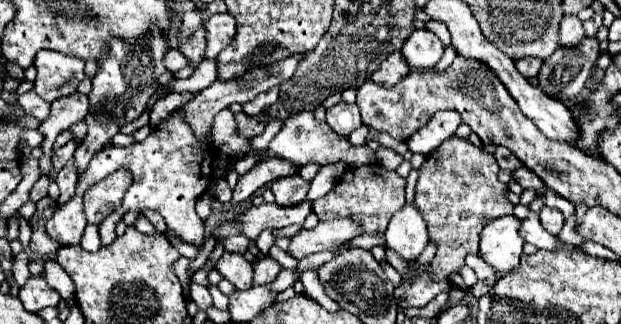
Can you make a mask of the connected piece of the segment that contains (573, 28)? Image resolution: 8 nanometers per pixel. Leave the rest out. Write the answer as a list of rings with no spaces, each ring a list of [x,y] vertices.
[[[563,16],[561,28],[559,28],[559,46],[571,48],[571,46],[577,46],[577,42],[583,42],[583,40],[585,40],[583,22],[577,16]]]

